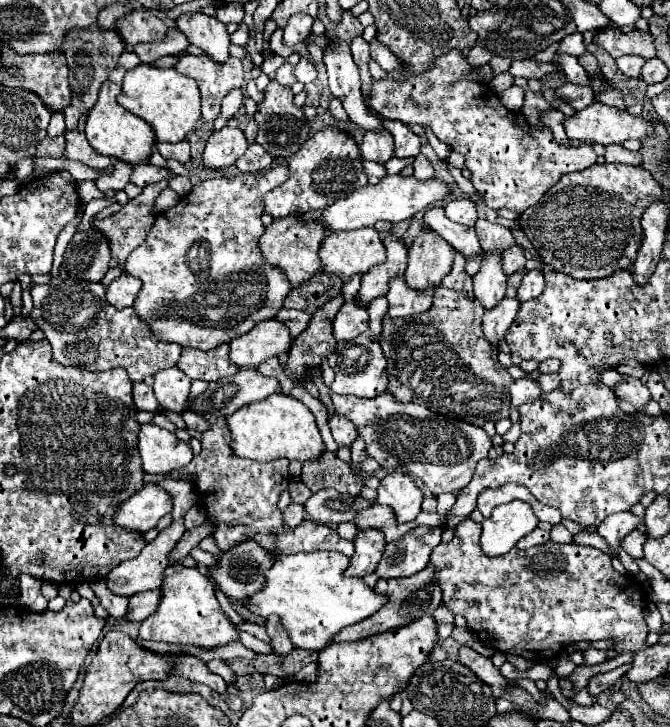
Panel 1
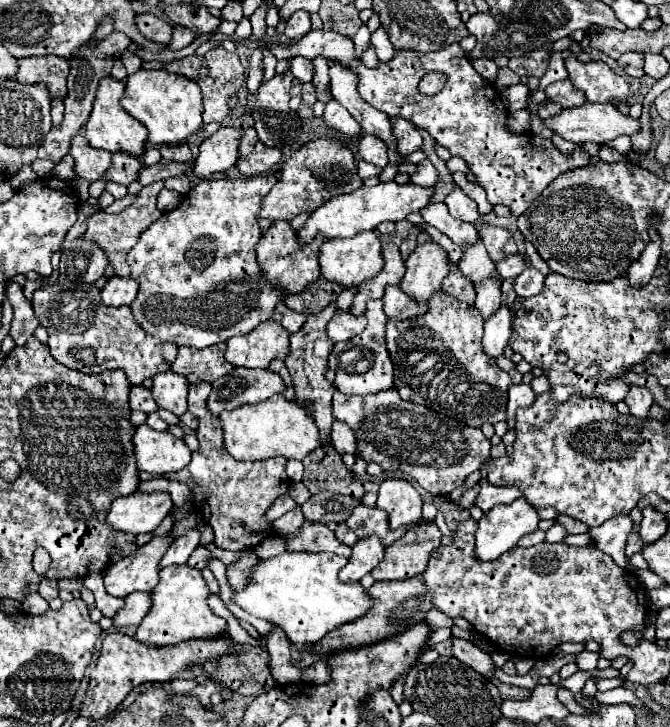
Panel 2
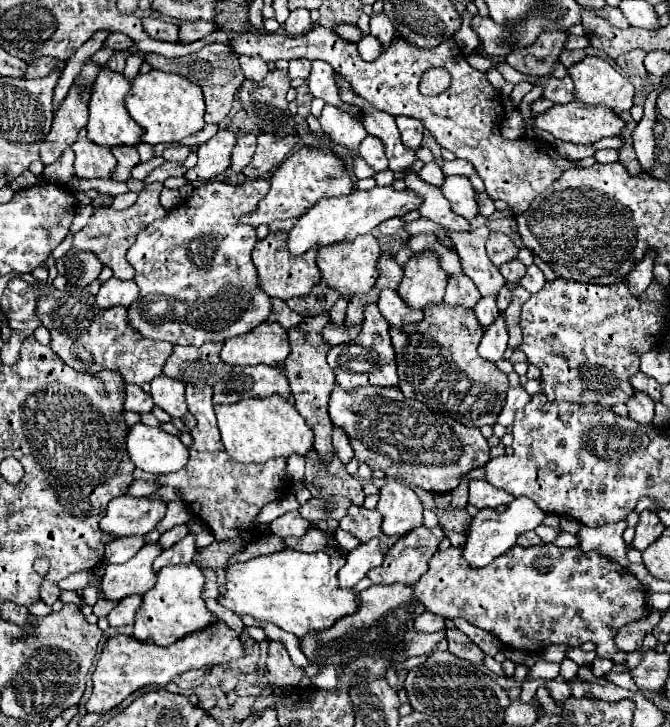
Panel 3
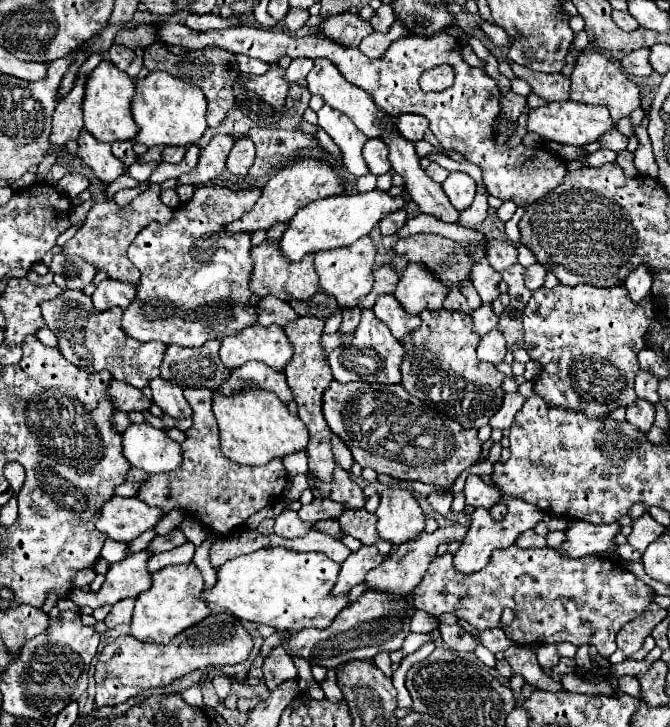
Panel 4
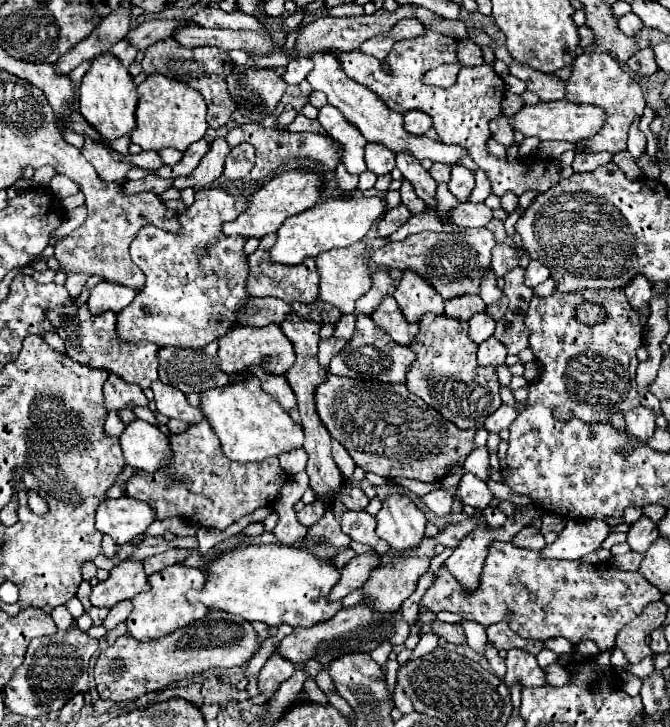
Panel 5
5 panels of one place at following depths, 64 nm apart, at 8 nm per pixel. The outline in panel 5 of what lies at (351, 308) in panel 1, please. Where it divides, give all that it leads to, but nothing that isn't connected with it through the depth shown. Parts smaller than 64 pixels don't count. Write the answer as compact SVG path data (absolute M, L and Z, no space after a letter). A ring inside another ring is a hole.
M336 338L320 340L320 350L318 350L318 362L320 362L320 366L328 370L330 360L342 350L342 346L344 346L344 342L342 340L336 340Z

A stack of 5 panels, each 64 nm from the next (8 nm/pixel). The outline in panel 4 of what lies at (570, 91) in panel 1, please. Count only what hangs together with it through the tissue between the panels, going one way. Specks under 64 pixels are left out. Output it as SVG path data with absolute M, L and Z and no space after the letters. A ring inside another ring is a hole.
M506 58L506 62L512 66L512 72L526 80L532 86L532 92L544 98L546 102L562 102L570 98L570 80L562 74L540 74L532 72L530 68L524 68L520 64L512 64L512 60Z

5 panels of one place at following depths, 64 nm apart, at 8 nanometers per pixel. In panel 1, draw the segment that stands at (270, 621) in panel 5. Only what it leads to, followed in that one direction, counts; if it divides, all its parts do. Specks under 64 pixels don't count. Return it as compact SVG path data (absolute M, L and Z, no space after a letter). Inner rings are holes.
M326 550L312 554L282 554L264 574L264 588L248 596L244 604L252 614L262 618L278 614L296 648L322 650L336 632L372 616L386 602L386 598L368 588L362 578L344 576L348 562L344 554Z

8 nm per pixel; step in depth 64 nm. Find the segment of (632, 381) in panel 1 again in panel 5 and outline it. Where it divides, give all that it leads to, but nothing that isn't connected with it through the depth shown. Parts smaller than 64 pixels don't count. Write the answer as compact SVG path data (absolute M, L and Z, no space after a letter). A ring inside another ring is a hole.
M638 406L630 412L626 412L626 430L628 430L628 436L634 436L642 442L648 442L648 438L654 434L654 412L644 408L644 406Z

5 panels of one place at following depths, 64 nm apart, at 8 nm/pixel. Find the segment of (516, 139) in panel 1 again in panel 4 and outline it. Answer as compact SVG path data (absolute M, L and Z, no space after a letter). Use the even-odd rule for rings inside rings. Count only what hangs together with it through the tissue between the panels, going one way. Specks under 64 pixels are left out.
M160 22L158 28L160 28L158 32L160 40L164 40L166 44L182 46L186 50L218 46L234 54L246 54L264 60L268 64L280 60L284 52L290 54L292 58L306 56L306 58L332 60L348 82L364 88L372 96L372 100L380 110L392 116L400 116L400 114L426 116L430 122L430 130L444 148L452 148L460 152L462 156L466 156L466 160L482 168L486 190L496 198L502 200L512 198L516 204L530 204L532 200L544 196L548 190L556 188L566 174L566 162L556 154L550 154L544 146L524 148L520 144L516 150L508 150L506 146L494 144L492 124L500 114L500 88L496 80L486 74L484 68L472 68L464 64L456 38L448 36L446 32L440 32L432 38L420 38L420 36L400 38L390 44L390 48L382 58L370 60L358 48L344 48L318 34L290 38L286 36L286 32L270 32L254 26L226 28L216 32L192 32L192 28L188 28L186 24L174 24L174 22ZM438 64L454 66L456 80L448 90L424 92L418 84L418 78L424 70L434 68Z

